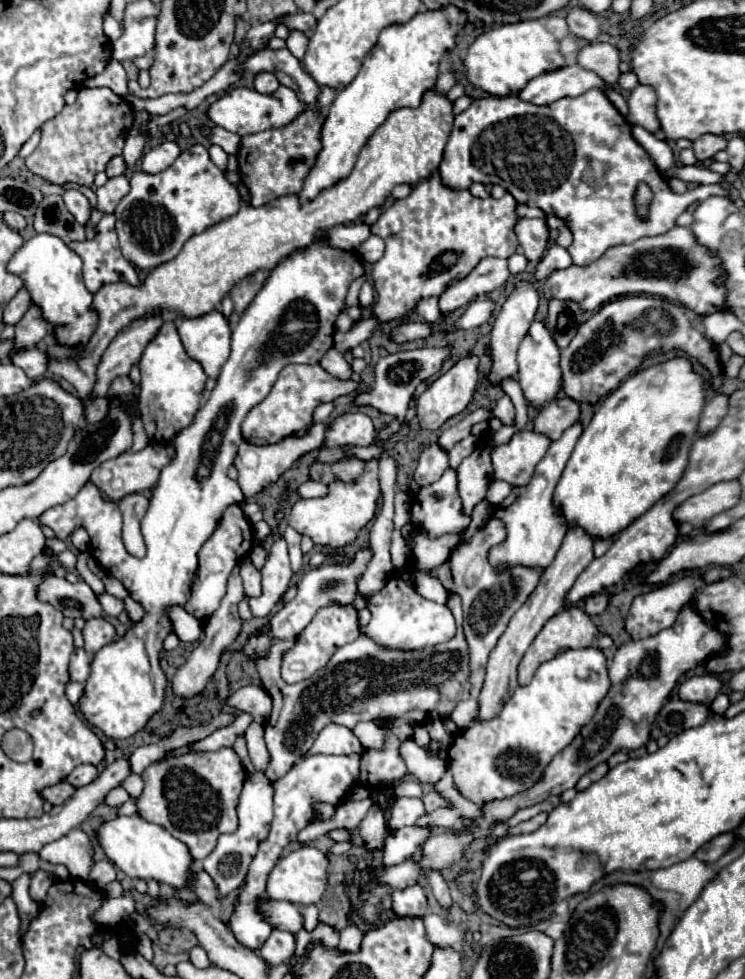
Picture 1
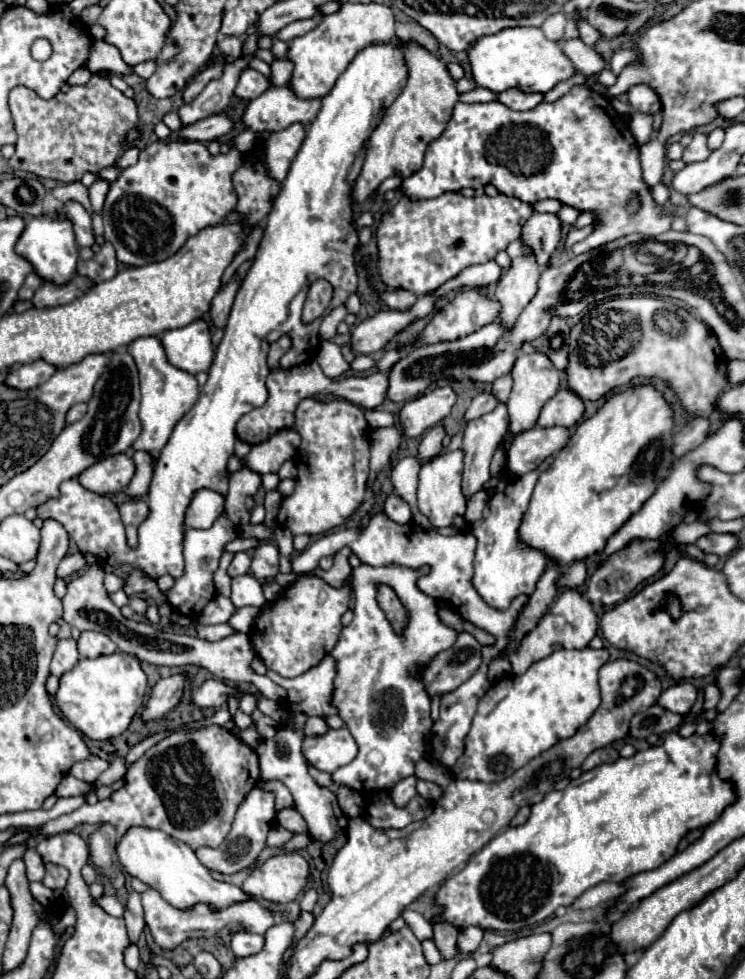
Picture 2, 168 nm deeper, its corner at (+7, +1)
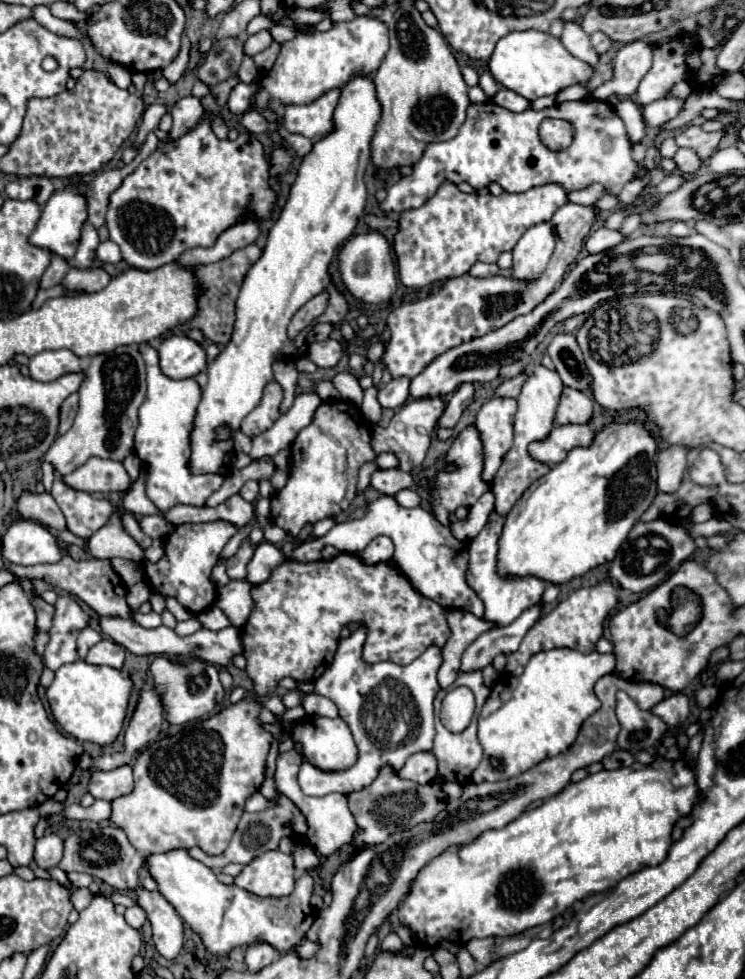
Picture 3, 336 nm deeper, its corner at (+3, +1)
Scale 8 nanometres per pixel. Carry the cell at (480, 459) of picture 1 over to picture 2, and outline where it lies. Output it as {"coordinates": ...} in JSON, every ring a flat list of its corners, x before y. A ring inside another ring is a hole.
{"coordinates":[[498,404,492,412,472,420,464,428,464,480,462,492,470,498,490,478,490,460,496,446,502,442,508,430,508,412,504,404]]}

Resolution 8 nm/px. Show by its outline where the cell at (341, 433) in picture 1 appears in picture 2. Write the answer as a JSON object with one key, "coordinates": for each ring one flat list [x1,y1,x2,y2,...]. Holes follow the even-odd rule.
{"coordinates":[[306,398,296,408,294,430,302,436,302,444,294,458,298,480,292,496,284,498,276,524,288,528,292,534,320,536,326,530,342,526,362,504,370,454,360,454,356,438,368,438,368,422,364,412,346,400,318,402,314,398]]}

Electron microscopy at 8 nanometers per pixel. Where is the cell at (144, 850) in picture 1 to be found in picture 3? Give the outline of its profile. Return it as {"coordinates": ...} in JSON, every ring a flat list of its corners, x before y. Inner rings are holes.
{"coordinates":[[170,850,164,854,150,854,146,866,152,878,158,882,160,894,176,908,186,926,190,926,206,946,206,950,214,956,226,956,230,950,268,942,280,954,296,952,300,958,312,958,320,944,306,938,312,922,316,920,316,912,310,906,310,896,314,892,314,880,308,872,304,872,304,882,296,882,296,890,286,898,260,898,236,884,220,884,216,874,194,860,186,850]]}

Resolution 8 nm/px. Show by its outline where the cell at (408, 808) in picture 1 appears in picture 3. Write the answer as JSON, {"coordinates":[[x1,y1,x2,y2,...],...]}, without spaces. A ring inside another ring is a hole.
{"coordinates":[[416,752,408,758,404,768,400,770,400,778,410,778,418,784,428,784,438,776,436,756,432,752]]}

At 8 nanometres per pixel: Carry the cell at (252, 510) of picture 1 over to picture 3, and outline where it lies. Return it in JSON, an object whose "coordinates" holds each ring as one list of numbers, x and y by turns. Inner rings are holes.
{"coordinates":[[248,481,241,489,240,495,248,502,253,503,259,496,259,484,255,481]]}

